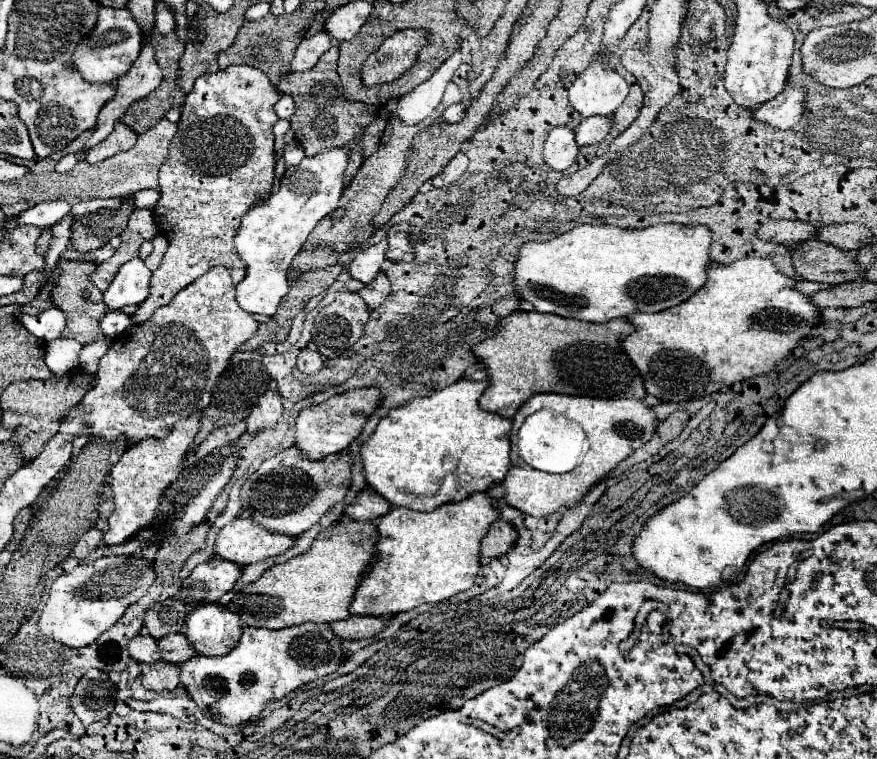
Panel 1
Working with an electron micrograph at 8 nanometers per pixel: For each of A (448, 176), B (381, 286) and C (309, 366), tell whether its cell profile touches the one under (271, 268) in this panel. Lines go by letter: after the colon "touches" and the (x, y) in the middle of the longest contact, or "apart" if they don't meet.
A: apart
B: apart
C: apart

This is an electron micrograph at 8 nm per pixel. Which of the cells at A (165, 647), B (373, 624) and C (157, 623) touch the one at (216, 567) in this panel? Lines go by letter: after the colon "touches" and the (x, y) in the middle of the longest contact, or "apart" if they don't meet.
A: apart
B: apart
C: touches (182, 602)

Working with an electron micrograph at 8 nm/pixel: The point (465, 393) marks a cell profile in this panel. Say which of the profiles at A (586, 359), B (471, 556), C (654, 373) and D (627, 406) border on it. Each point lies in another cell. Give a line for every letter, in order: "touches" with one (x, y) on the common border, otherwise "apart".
A: touches (488, 410)
B: touches (439, 505)
C: apart
D: touches (509, 453)

